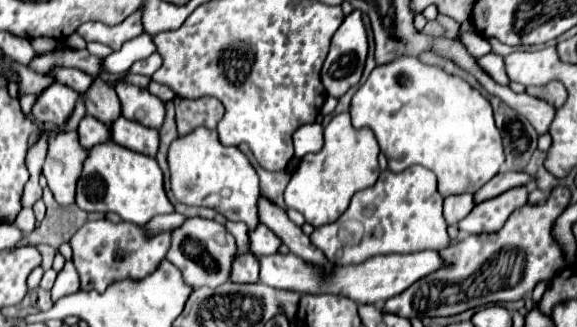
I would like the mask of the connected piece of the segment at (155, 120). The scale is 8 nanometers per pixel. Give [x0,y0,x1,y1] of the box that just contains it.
[115,81,165,129]

